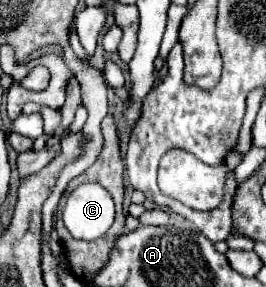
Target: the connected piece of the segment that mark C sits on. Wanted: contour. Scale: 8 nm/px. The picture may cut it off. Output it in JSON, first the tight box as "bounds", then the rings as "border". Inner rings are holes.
{"bounds":[63,183,113,239],"border":[[[85,183],[71,191],[63,209],[63,221],[75,239],[97,239],[113,223],[111,195],[97,183]]]}

